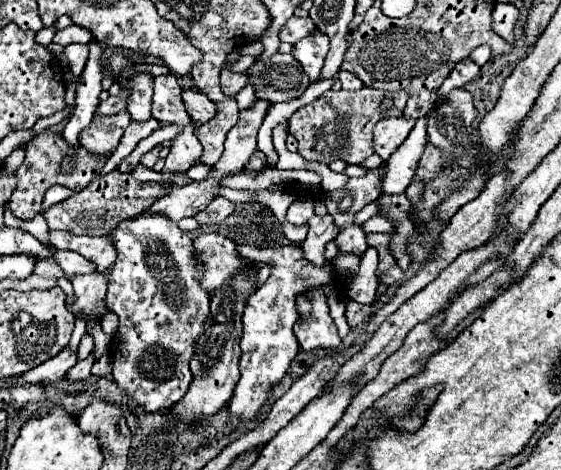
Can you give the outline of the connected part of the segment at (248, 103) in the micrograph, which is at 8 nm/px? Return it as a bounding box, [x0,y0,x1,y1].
[236,83,258,111]

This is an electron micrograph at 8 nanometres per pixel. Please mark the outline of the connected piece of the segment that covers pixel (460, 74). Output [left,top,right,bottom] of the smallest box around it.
[438,59,480,99]

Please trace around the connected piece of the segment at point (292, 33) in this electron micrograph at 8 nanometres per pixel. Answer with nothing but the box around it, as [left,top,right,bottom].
[280,17,316,45]

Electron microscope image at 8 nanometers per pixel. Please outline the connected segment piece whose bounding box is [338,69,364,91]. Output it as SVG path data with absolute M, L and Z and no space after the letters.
M340 69L340 71L338 71L338 77L340 77L340 81L342 81L342 89L354 91L354 89L362 89L362 87L364 87L364 85L360 85L360 79L358 79L356 75L352 75L350 71Z

